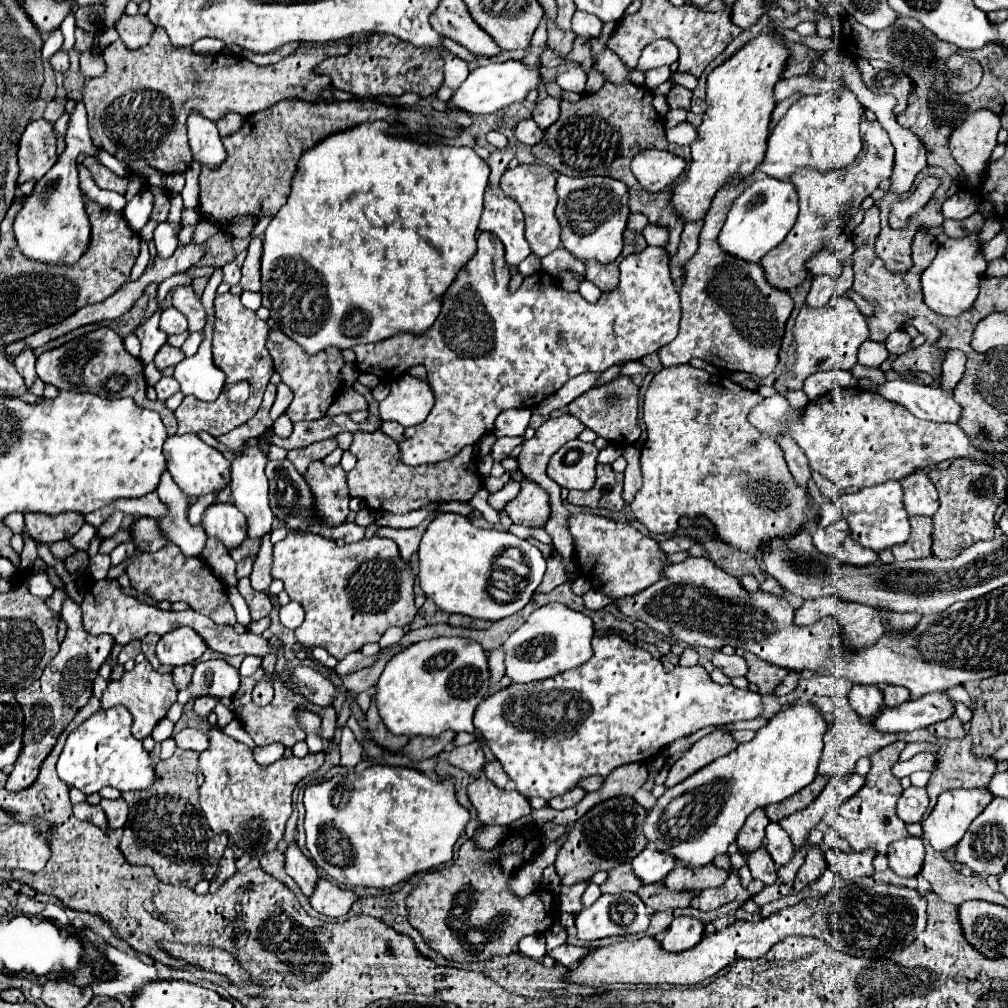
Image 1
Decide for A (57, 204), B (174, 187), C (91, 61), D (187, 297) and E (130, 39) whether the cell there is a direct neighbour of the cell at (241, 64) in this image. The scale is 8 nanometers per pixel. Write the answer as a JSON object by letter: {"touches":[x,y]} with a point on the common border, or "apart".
{"A":{"touches":[87,124]},"B":{"touches":[174,173]},"C":{"touches":[103,67]},"D":"apart","E":{"touches":[139,47]}}

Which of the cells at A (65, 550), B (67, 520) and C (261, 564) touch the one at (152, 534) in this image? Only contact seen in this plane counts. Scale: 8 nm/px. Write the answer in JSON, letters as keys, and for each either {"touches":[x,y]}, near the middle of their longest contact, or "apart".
{"A":"apart","B":"apart","C":"apart"}

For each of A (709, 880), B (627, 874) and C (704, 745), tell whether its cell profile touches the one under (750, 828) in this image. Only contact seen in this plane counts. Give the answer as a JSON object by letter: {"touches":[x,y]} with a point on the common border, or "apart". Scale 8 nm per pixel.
{"A":"apart","B":"apart","C":"apart"}

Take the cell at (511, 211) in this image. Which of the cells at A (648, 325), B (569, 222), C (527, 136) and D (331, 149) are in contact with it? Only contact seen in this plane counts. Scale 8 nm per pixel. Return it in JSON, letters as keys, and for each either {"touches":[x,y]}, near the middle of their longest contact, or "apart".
{"A":{"touches":[492,233]},"B":"apart","C":"apart","D":{"touches":[482,208]}}

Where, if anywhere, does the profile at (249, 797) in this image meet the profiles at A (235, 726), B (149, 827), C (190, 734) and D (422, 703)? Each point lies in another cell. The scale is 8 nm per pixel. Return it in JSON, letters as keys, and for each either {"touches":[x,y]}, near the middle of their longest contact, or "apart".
{"A":{"touches":[236,740]},"B":{"touches":[200,804]},"C":{"touches":[207,743]},"D":"apart"}

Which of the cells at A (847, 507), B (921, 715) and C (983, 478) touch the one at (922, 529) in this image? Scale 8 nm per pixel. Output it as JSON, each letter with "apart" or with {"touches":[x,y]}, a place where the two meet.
{"A":{"touches":[908,534]},"B":"apart","C":{"touches":[931,535]}}

